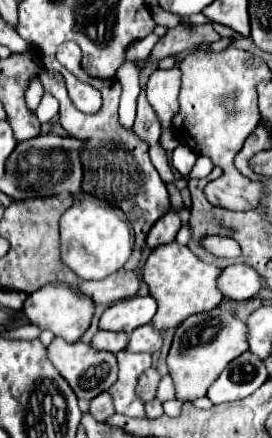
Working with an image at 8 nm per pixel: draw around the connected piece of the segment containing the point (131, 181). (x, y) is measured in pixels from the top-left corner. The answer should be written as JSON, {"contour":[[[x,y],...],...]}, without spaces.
{"contour":[[[80,67],[78,79],[96,87],[102,93],[102,99],[104,99],[102,109],[96,115],[86,115],[86,113],[80,113],[74,107],[74,103],[70,101],[66,85],[64,85],[64,77],[60,73],[52,73],[52,71],[42,69],[38,77],[40,77],[44,89],[60,101],[60,123],[62,123],[62,127],[68,131],[68,135],[86,141],[86,149],[82,153],[82,165],[84,165],[84,185],[82,185],[82,189],[86,193],[96,195],[96,197],[108,199],[112,205],[120,207],[134,227],[134,253],[128,259],[128,263],[124,265],[128,271],[134,271],[138,267],[140,253],[144,249],[144,241],[146,241],[148,231],[152,229],[152,225],[162,215],[166,215],[170,211],[170,197],[168,197],[166,185],[162,183],[156,167],[150,161],[148,145],[144,145],[144,141],[140,141],[132,131],[126,131],[118,123],[120,83],[116,79],[108,79],[108,81],[92,79]]]}

